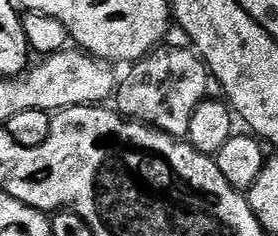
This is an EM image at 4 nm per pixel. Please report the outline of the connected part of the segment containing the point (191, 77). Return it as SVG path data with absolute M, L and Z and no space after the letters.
M167 46L152 50L146 59L138 60L130 68L131 76L124 83L122 80L118 88L117 107L124 116L137 119L167 135L183 137L189 129L193 113L208 98L209 68L190 46Z

